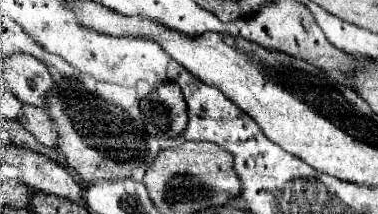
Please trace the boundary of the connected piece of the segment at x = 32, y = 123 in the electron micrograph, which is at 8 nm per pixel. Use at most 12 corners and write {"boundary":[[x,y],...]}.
{"boundary":[[23,105],[19,121],[45,147],[57,149],[57,131],[43,109]]}

